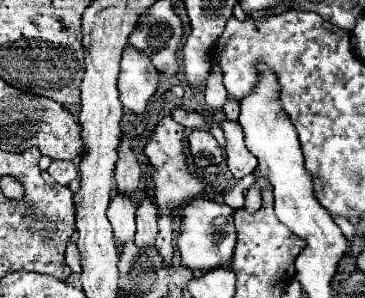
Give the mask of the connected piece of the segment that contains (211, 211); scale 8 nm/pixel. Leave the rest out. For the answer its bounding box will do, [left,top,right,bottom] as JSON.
[178,200,236,274]

